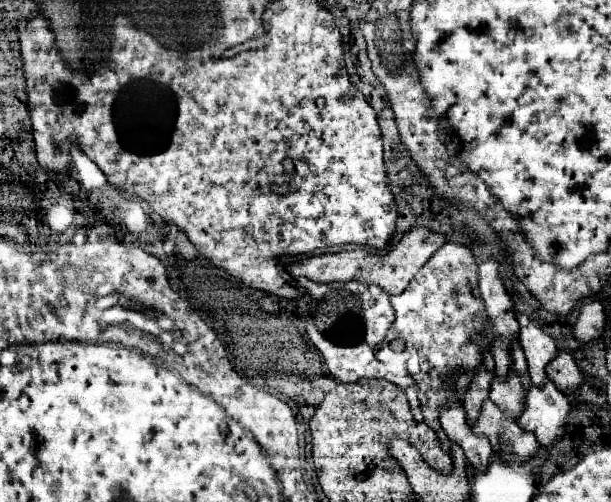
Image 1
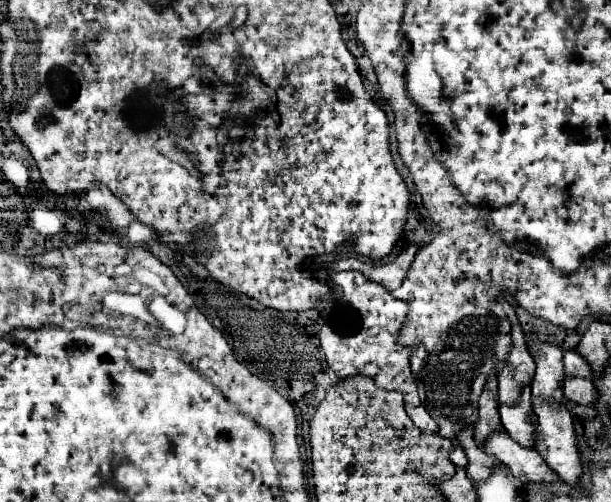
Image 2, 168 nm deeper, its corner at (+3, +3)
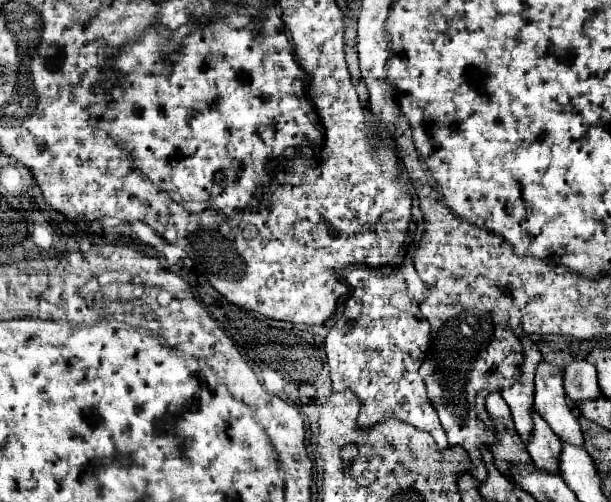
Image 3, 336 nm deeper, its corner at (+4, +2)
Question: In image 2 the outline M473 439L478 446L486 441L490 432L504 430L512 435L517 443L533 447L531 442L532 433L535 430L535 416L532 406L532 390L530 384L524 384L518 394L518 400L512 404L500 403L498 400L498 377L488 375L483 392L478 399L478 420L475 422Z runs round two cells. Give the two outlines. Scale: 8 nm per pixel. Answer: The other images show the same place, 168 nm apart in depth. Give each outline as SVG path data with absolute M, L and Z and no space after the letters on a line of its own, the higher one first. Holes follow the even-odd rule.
M488 375L483 392L478 399L478 420L475 422L473 439L478 446L486 441L490 432L504 430L498 416L498 377Z
M524 384L518 394L518 400L512 404L498 404L498 416L505 432L512 435L517 443L533 447L532 433L535 430L535 416L532 406L530 384Z

